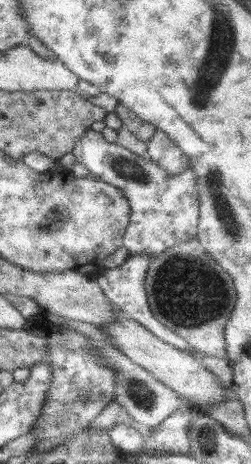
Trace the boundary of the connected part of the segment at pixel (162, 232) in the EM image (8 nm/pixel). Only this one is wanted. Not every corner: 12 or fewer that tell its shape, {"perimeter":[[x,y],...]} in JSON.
{"perimeter":[[93,129],[71,152],[127,198],[122,245],[153,259],[196,237],[191,168],[169,174]]}

